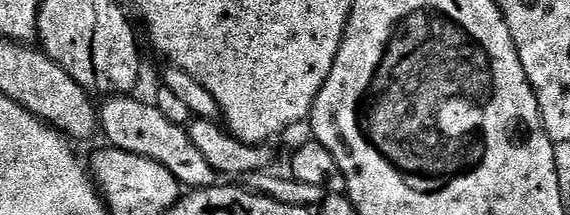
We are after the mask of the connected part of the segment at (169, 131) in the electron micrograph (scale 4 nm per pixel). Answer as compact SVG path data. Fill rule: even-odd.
M126 94L123 96L108 97L99 108L99 128L110 145L114 148L122 148L131 154L143 154L159 166L167 166L171 174L186 189L212 188L218 183L219 177L211 165L207 163L203 154L199 154L195 142L191 142L188 127L171 122L157 109L156 103L144 104L136 100L136 95Z

